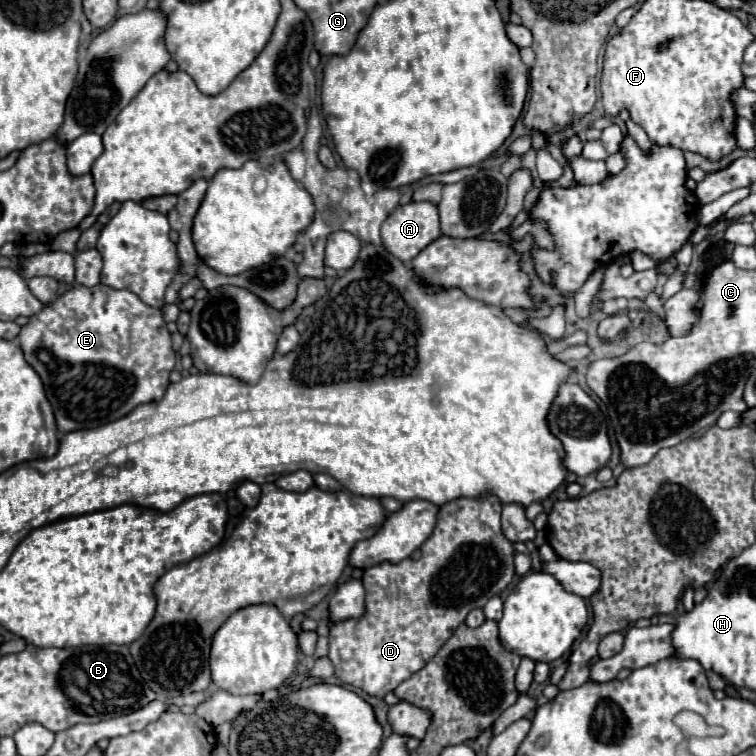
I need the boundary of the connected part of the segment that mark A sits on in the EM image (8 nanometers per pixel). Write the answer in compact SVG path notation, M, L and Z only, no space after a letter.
M427 201L397 207L381 225L385 249L403 263L409 263L439 237L439 213L437 207Z

